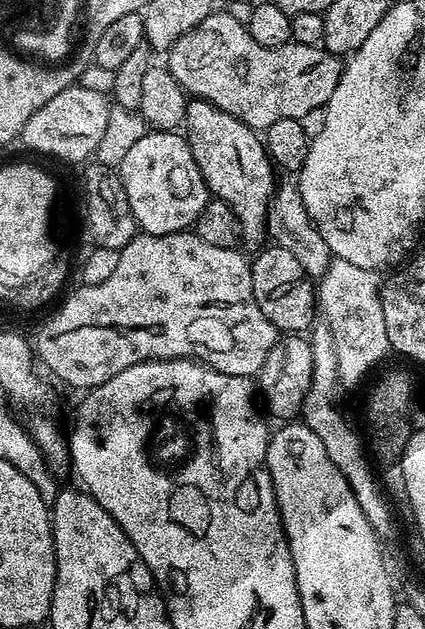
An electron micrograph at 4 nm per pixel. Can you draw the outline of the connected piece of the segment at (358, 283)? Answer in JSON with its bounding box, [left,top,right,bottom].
[317,258,391,387]

